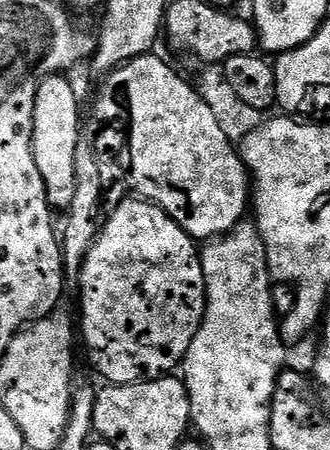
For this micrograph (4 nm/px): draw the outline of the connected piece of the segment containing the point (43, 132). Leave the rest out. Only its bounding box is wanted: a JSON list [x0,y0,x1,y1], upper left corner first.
[33,74,82,209]

